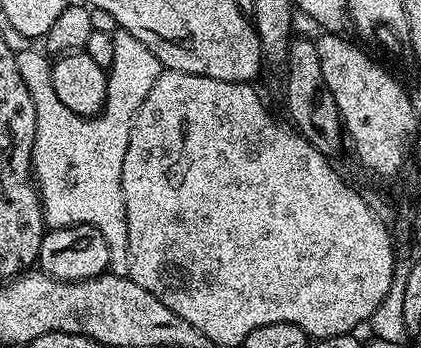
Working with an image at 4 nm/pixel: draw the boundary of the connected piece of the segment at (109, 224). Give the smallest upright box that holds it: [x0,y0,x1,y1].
[16,28,165,277]

